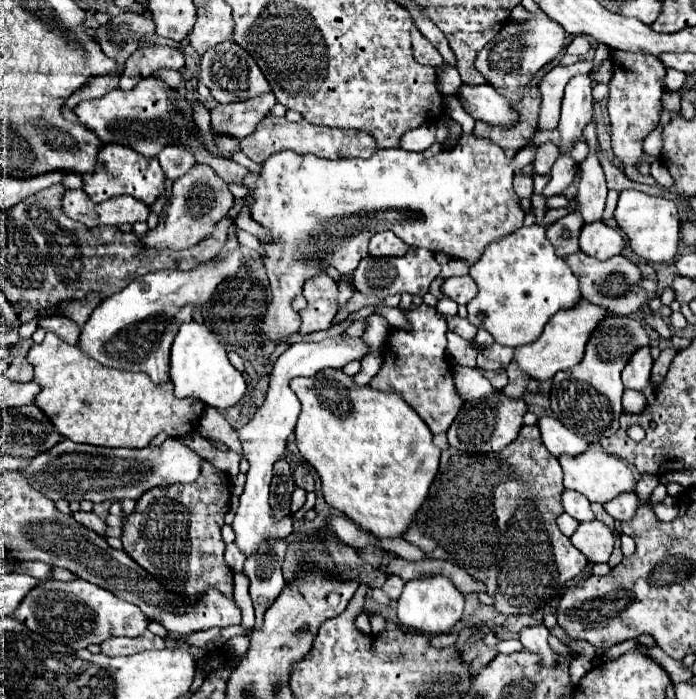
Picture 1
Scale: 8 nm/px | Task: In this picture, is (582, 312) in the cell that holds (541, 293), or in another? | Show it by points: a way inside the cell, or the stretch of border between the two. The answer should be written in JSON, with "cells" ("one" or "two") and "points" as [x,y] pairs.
{"cells":"two","points":[[515,348],[528,345],[539,339],[547,323],[557,311],[574,307],[575,303],[578,303],[582,298]]}

